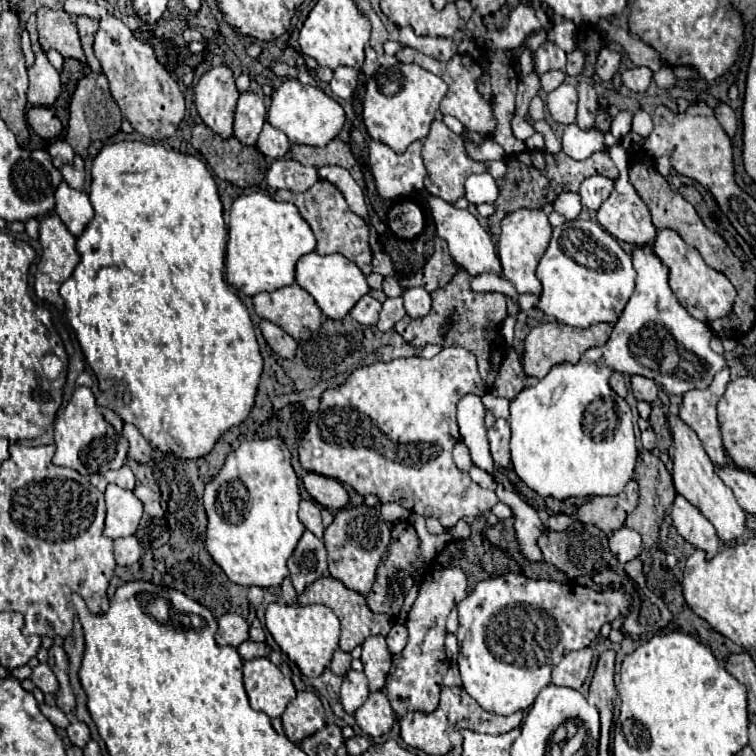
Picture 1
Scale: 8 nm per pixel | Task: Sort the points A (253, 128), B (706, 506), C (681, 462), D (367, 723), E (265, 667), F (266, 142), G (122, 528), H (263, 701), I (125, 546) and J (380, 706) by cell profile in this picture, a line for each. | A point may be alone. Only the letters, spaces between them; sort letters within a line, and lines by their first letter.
A
B C
D J
E H
F
G
I

